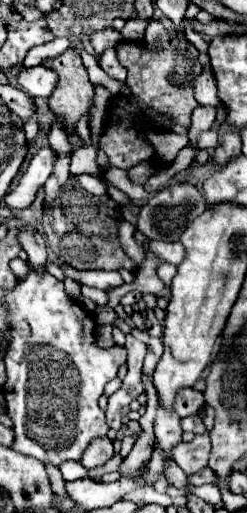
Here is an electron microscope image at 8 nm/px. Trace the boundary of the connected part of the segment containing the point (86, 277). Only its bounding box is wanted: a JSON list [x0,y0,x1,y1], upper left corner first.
[77,270,123,290]

